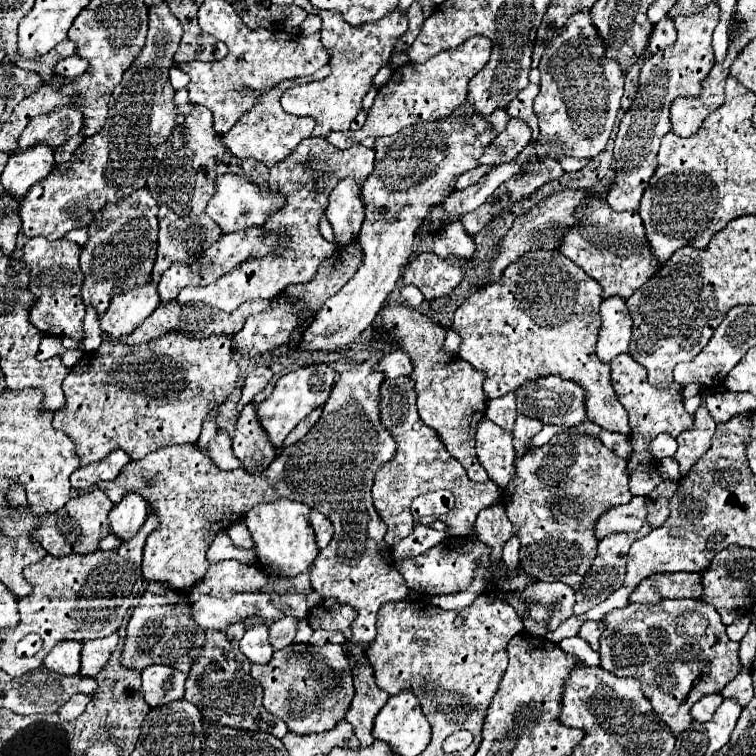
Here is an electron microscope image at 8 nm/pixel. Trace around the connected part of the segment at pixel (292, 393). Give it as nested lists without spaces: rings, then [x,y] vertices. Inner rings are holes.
[[[320,363],[320,365],[308,365],[308,367],[300,367],[296,371],[290,371],[286,373],[284,377],[280,377],[274,385],[274,391],[268,399],[264,399],[258,407],[256,407],[256,415],[258,415],[258,421],[262,425],[262,429],[266,431],[270,443],[280,449],[284,439],[290,435],[290,431],[310,413],[314,411],[316,407],[322,407],[332,391],[332,385],[336,381],[338,373],[326,365],[326,363]]]

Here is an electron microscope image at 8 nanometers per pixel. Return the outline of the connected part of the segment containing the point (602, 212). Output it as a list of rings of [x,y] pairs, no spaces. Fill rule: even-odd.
[[[596,195],[588,199],[588,205],[578,207],[576,213],[580,217],[578,225],[570,227],[570,231],[562,237],[560,251],[604,287],[604,297],[620,295],[628,299],[658,271],[640,215],[636,211],[616,213]]]

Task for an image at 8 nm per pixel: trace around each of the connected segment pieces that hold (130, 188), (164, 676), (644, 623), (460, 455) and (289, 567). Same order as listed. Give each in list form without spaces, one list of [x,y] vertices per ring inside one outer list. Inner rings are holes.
[[[166,1],[162,5],[154,5],[150,9],[150,29],[146,37],[146,45],[142,53],[136,57],[136,61],[126,69],[122,81],[114,87],[112,99],[108,101],[108,117],[104,127],[94,135],[84,139],[80,149],[70,157],[70,161],[62,165],[54,165],[54,169],[48,173],[46,179],[42,179],[38,185],[34,185],[28,195],[20,203],[20,219],[22,219],[22,233],[26,237],[46,237],[50,241],[62,239],[70,229],[88,227],[90,221],[94,221],[96,213],[106,207],[108,203],[120,201],[120,197],[128,197],[136,189],[146,185],[148,171],[152,169],[152,159],[156,153],[156,147],[164,143],[174,129],[178,127],[178,107],[174,105],[174,89],[168,79],[168,71],[174,63],[174,53],[182,39],[182,25],[180,21],[170,13]]]
[[[148,665],[142,671],[142,693],[150,707],[160,707],[182,699],[186,673],[168,665]]]
[[[662,599],[658,605],[630,603],[624,609],[608,613],[604,623],[606,631],[600,637],[598,651],[602,659],[600,667],[616,677],[640,679],[646,699],[674,735],[690,727],[690,707],[704,695],[722,691],[730,677],[742,667],[738,643],[726,635],[726,625],[718,611],[698,599]],[[628,631],[658,631],[658,643],[644,649],[640,639],[632,641],[628,637]],[[630,651],[636,653],[630,655]]]
[[[400,301],[384,303],[382,311],[374,319],[374,329],[388,333],[402,351],[410,353],[410,361],[414,365],[410,379],[414,381],[414,389],[418,395],[420,419],[438,433],[448,453],[462,463],[472,481],[486,483],[490,477],[486,469],[482,469],[474,449],[476,427],[486,411],[486,395],[482,391],[484,373],[476,371],[460,355],[444,353],[442,345],[446,329],[442,329],[440,323],[426,317],[418,309],[410,309],[410,305],[404,305]]]
[[[278,499],[274,503],[260,503],[246,515],[244,523],[254,539],[260,569],[272,575],[296,577],[312,565],[314,557],[318,555],[318,545],[314,539],[314,531],[310,529],[308,513],[310,507],[306,503]]]

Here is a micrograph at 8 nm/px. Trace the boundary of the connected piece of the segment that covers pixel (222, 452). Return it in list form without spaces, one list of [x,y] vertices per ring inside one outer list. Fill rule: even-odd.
[[[218,429],[216,437],[208,443],[210,457],[216,467],[220,469],[238,469],[240,463],[232,453],[232,437],[226,433],[226,429]]]

